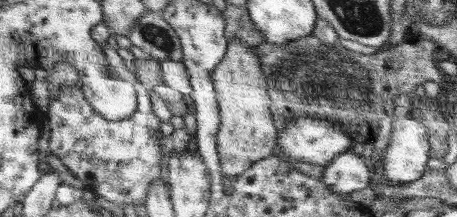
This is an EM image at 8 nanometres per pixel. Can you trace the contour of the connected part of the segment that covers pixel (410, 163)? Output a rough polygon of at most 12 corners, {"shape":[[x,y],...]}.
{"shape":[[395,116],[382,155],[391,183],[409,183],[429,168],[428,130]]}

